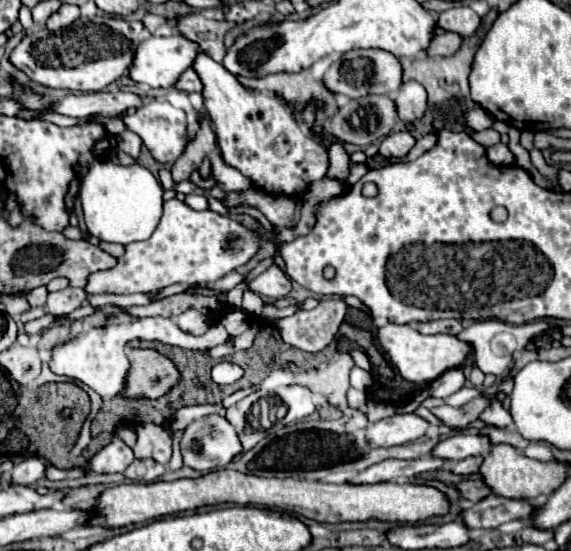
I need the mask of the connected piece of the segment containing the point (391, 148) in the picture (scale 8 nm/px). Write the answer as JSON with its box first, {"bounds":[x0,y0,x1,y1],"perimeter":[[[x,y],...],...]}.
{"bounds":[380,133,416,157],"perimeter":[[[390,133],[380,143],[380,155],[382,157],[404,157],[412,149],[414,143],[416,139],[410,133]]]}

